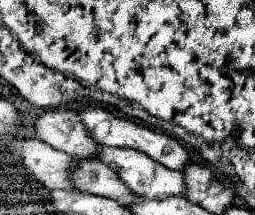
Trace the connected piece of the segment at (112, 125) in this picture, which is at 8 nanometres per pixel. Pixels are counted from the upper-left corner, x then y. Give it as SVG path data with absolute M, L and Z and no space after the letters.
M88 105L80 111L80 117L82 117L82 123L88 127L90 135L94 139L98 139L98 143L102 145L108 145L108 147L122 147L122 149L136 149L140 153L146 153L150 159L154 159L156 163L162 163L164 167L168 169L174 169L174 171L184 171L184 167L188 163L192 163L188 151L170 135L166 133L158 133L158 131L152 131L148 127L142 127L142 125L136 125L132 121L126 121L126 119L118 119L114 117L112 113L104 111L102 107L98 105Z

